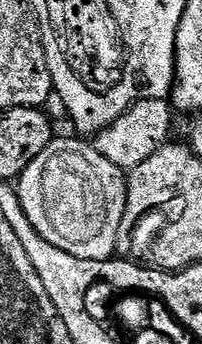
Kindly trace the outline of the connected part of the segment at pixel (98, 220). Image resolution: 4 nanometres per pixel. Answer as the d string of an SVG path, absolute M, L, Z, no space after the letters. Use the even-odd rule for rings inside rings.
M55 138L47 146L47 150L43 150L43 154L39 154L39 158L35 158L27 166L27 170L23 170L19 179L16 181L17 197L21 203L21 210L29 220L31 226L44 240L51 242L51 246L55 246L60 252L66 252L74 256L76 260L107 260L114 255L115 250L118 251L119 245L117 238L119 236L119 226L123 222L123 214L127 206L127 194L129 186L127 183L126 173L119 167L115 166L115 162L107 162L107 158L103 158L103 154L99 154L99 150L93 148L92 143L81 140L61 140Z

